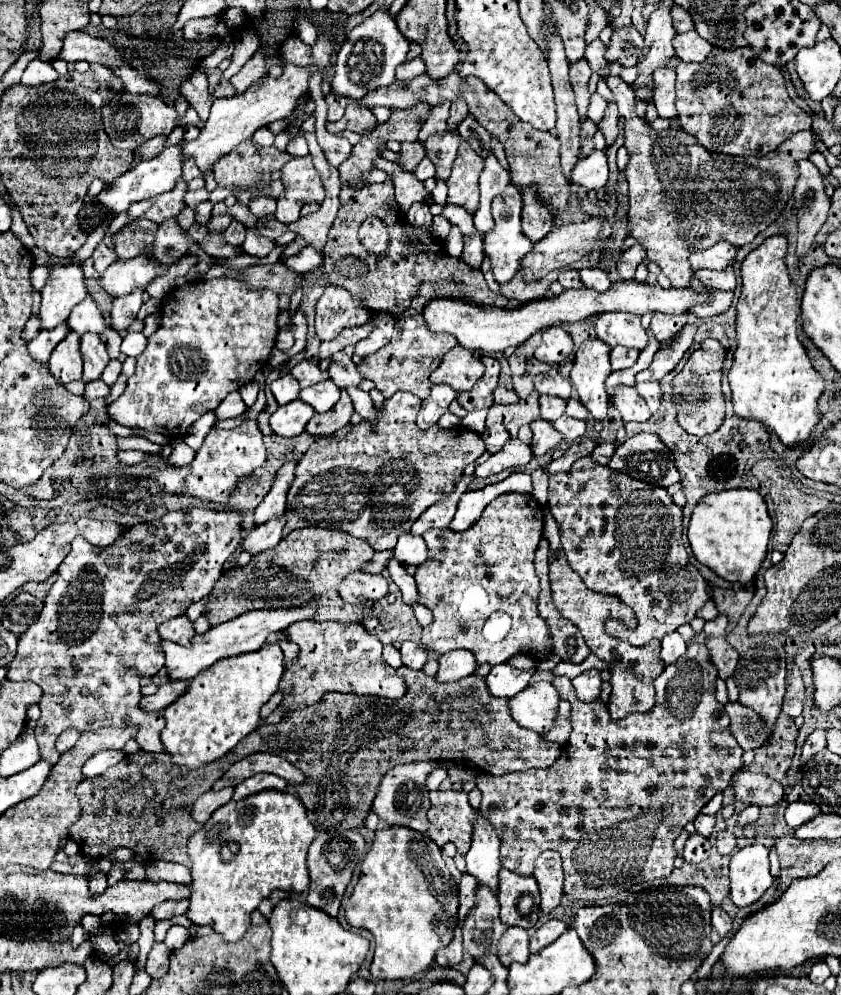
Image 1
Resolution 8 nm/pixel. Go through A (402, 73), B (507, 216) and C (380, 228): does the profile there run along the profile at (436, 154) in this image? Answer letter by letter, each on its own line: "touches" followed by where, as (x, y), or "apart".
A: apart
B: apart
C: apart

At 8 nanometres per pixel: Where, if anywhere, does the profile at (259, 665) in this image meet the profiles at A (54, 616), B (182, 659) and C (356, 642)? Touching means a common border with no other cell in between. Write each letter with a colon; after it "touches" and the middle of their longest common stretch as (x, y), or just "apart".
A: touches (161, 732)
B: touches (225, 657)
C: touches (282, 675)

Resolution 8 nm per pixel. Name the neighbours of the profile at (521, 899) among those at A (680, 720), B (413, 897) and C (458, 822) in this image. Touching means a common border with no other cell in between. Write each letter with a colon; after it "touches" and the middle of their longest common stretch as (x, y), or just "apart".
A: touches (515, 872)
B: apart
C: apart

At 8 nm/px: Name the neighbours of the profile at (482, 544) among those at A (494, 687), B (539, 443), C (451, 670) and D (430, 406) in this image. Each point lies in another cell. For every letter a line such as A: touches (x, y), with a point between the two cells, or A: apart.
A: touches (499, 663)
B: apart
C: touches (461, 648)
D: apart

